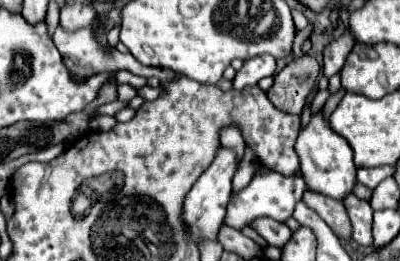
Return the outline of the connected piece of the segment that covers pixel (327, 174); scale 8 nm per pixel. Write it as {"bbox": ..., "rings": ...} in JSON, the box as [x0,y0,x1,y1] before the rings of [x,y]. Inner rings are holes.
{"bbox":[295,111,357,201],"rings":[[[323,111],[311,115],[311,121],[299,131],[295,141],[295,151],[299,155],[303,179],[309,189],[323,193],[327,197],[333,197],[337,201],[343,201],[345,193],[351,193],[357,181],[357,175],[355,175],[357,167],[353,163],[351,145],[347,145],[347,141],[329,127],[329,123],[323,119]]]}

